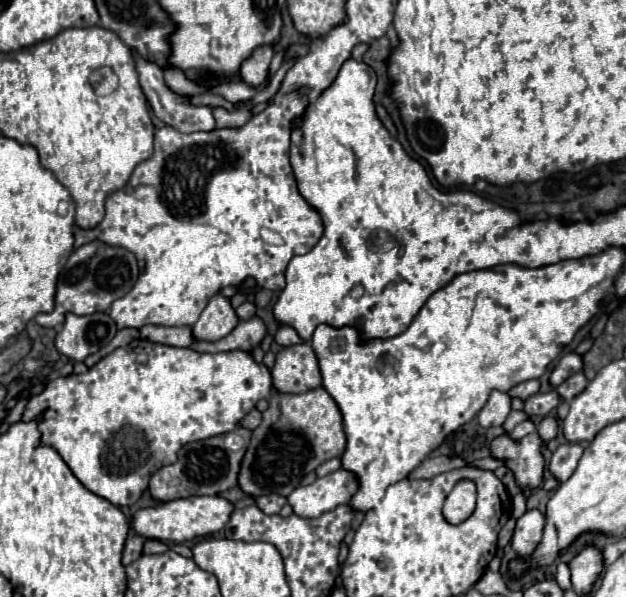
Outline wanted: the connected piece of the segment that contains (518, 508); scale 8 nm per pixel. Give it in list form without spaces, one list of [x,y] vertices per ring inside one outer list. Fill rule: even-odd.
[[[524,494],[512,496],[512,518],[520,518],[526,512],[526,497]]]

